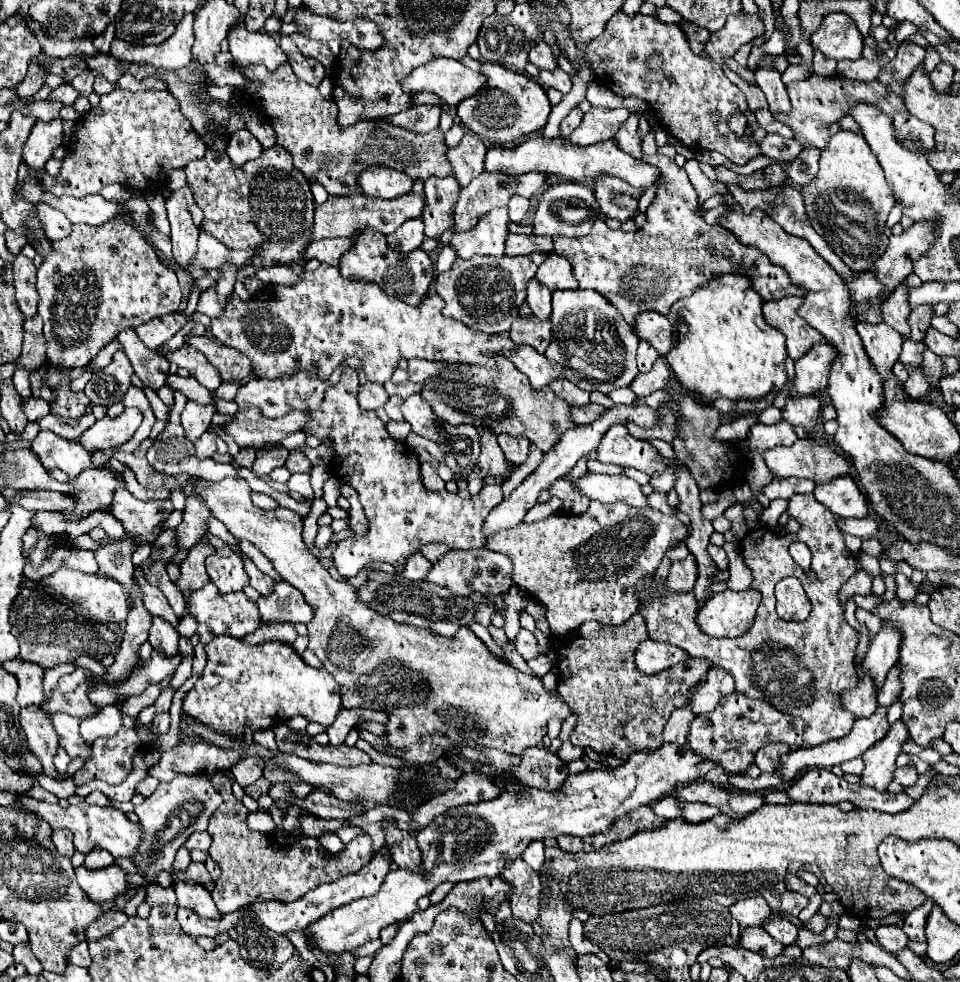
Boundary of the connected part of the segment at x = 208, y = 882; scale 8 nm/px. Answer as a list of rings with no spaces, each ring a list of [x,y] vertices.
[[[190,864],[184,872],[174,872],[174,876],[172,876],[172,880],[174,878],[184,878],[184,880],[196,880],[196,882],[200,882],[204,888],[208,888],[210,892],[214,890],[214,886],[216,886],[216,880],[210,876],[210,872],[206,870],[206,866],[204,864]]]

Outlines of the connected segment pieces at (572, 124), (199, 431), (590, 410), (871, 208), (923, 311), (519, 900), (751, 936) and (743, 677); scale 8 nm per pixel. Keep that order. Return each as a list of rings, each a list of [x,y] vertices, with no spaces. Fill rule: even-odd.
[[[572,108],[570,112],[568,112],[568,116],[560,122],[560,132],[562,132],[562,136],[566,138],[580,122],[582,122],[582,110],[578,110],[578,108]]]
[[[188,400],[186,408],[182,412],[182,426],[186,430],[188,440],[194,442],[208,430],[214,412],[216,412],[214,404],[198,404],[198,402]]]
[[[588,404],[586,408],[572,408],[572,420],[576,422],[576,424],[588,424],[588,422],[594,422],[596,418],[600,418],[600,414],[604,414],[604,406],[600,406],[600,404]]]
[[[840,130],[830,138],[820,154],[820,170],[814,182],[802,188],[802,196],[812,228],[826,238],[852,272],[868,270],[872,262],[882,256],[882,250],[888,246],[884,234],[886,218],[896,200],[862,134]]]
[[[916,306],[910,316],[908,316],[908,326],[910,326],[910,340],[922,342],[924,334],[930,326],[930,318],[932,318],[932,308],[930,306]]]
[[[516,858],[508,862],[508,866],[504,866],[500,876],[512,884],[510,894],[512,914],[528,924],[536,924],[540,910],[540,890],[542,890],[538,874],[530,866],[526,866],[522,858]]]
[[[754,926],[740,930],[740,944],[748,950],[758,952],[764,958],[776,958],[784,950],[784,946],[780,942],[776,942],[766,930],[754,928]]]
[[[794,494],[788,504],[788,514],[800,524],[796,534],[778,534],[770,528],[758,526],[748,530],[740,542],[740,554],[752,572],[750,588],[762,594],[754,626],[744,636],[706,636],[696,622],[698,604],[694,594],[668,592],[666,586],[654,582],[654,578],[648,578],[644,588],[640,588],[638,600],[646,600],[646,604],[640,606],[640,614],[646,620],[652,640],[668,642],[686,650],[692,658],[704,658],[712,666],[722,666],[734,676],[736,692],[748,694],[748,698],[764,698],[764,702],[772,702],[776,710],[802,718],[806,722],[804,746],[818,746],[846,736],[856,720],[856,716],[848,712],[840,700],[840,696],[858,682],[854,672],[858,636],[844,618],[840,588],[858,566],[854,554],[844,546],[844,534],[836,526],[836,516],[826,506],[820,506],[814,494]],[[796,540],[804,542],[812,550],[810,570],[816,572],[816,582],[810,582],[804,570],[788,554],[788,546]],[[784,576],[796,576],[812,602],[812,614],[804,622],[786,622],[776,614],[774,586]]]

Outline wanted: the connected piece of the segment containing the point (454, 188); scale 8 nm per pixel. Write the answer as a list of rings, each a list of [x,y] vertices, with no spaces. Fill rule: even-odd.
[[[432,176],[424,182],[426,206],[422,220],[426,224],[426,236],[440,238],[446,230],[454,226],[452,214],[458,202],[458,192],[460,192],[460,184],[452,176],[446,178]]]

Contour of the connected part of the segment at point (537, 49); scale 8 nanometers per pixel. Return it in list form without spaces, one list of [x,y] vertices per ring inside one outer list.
[[[544,38],[538,40],[538,44],[530,50],[528,60],[543,70],[553,70],[558,66],[558,61],[552,52],[552,46],[544,42]]]

